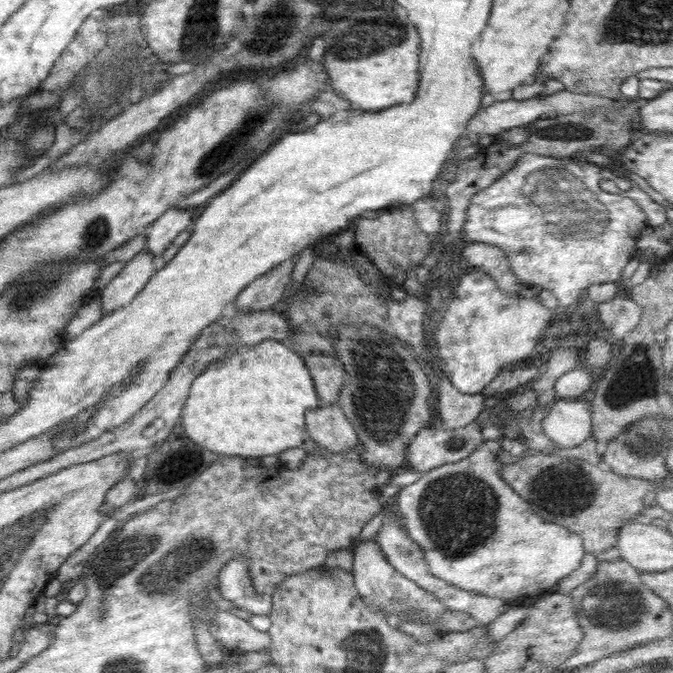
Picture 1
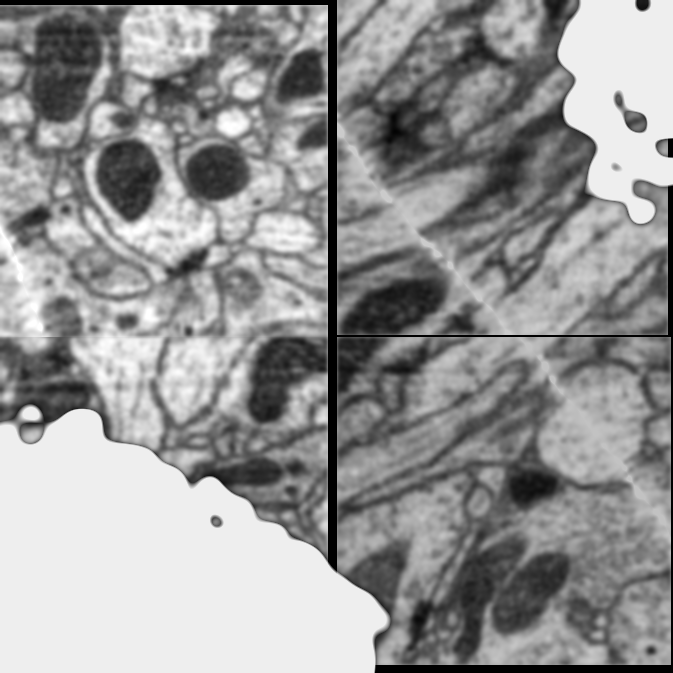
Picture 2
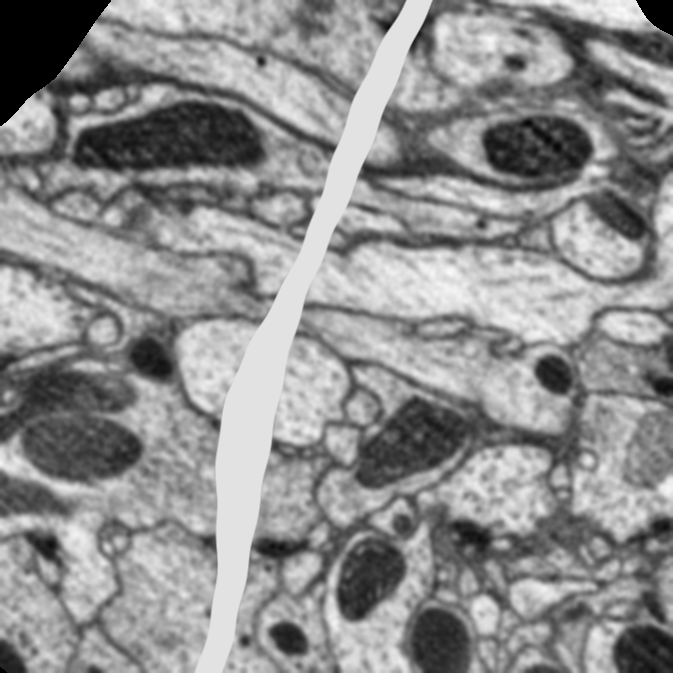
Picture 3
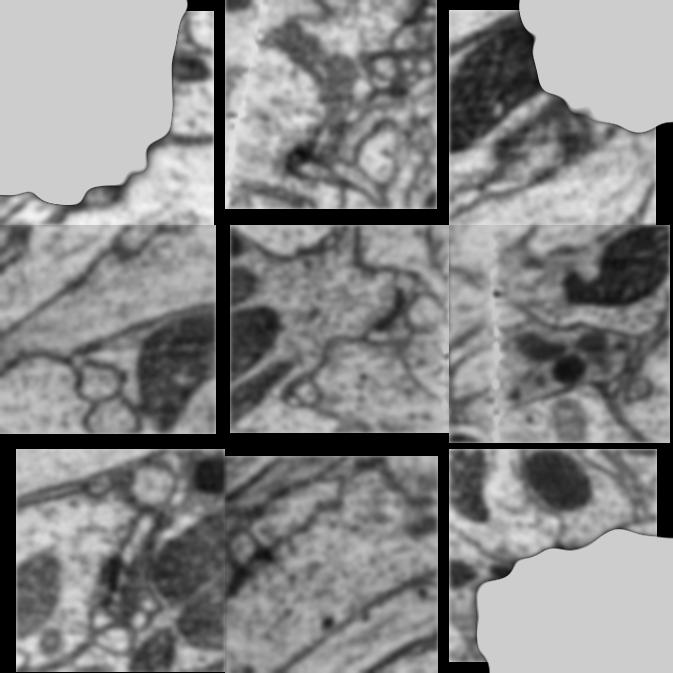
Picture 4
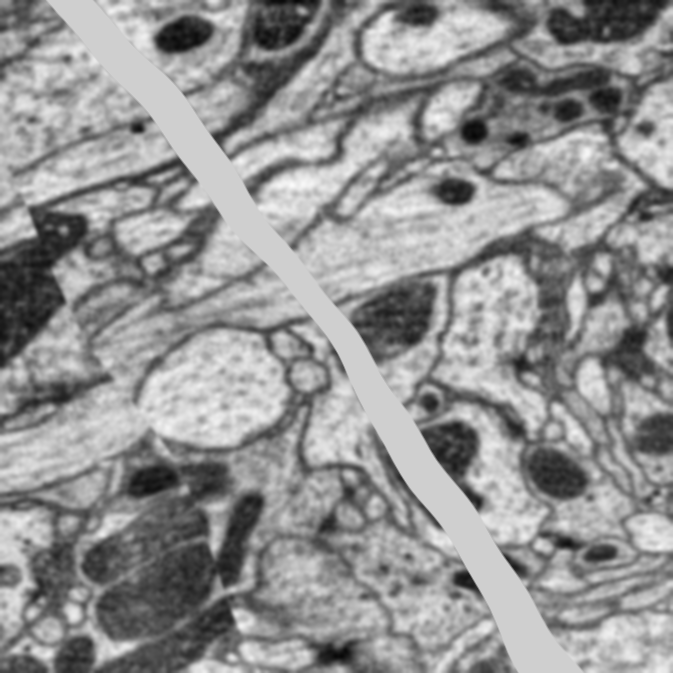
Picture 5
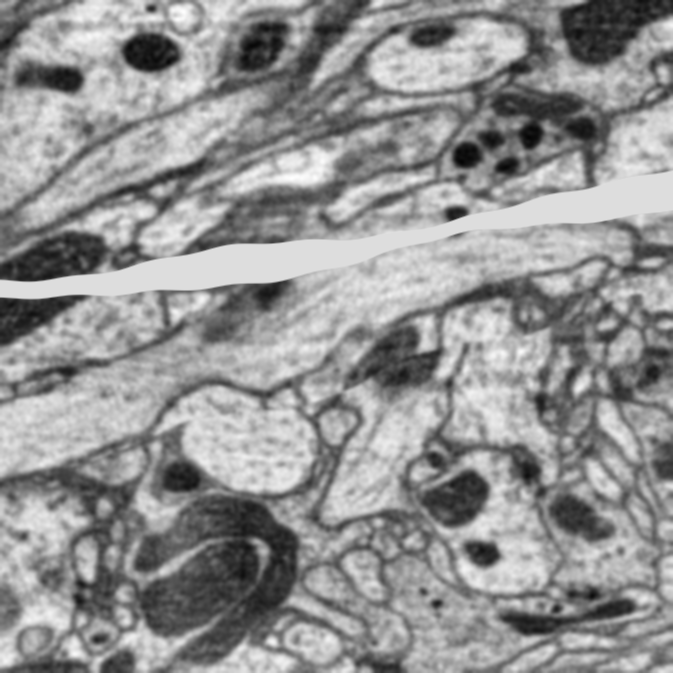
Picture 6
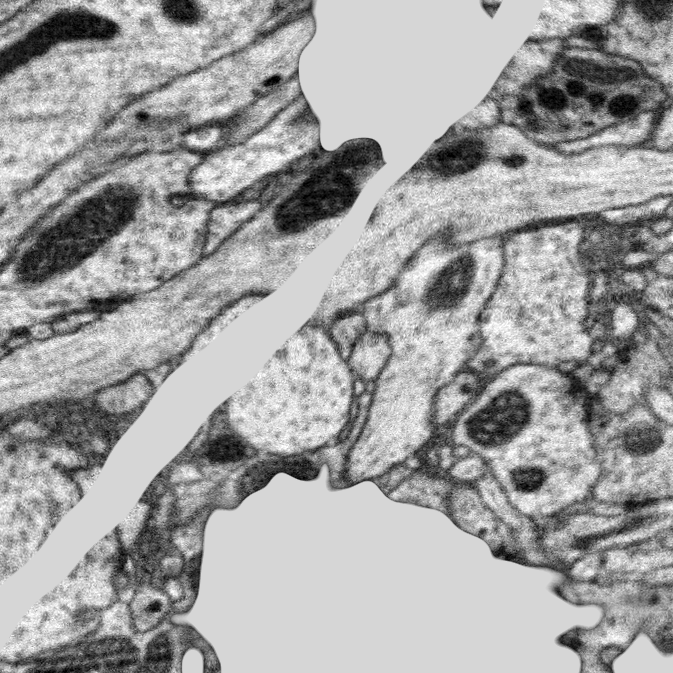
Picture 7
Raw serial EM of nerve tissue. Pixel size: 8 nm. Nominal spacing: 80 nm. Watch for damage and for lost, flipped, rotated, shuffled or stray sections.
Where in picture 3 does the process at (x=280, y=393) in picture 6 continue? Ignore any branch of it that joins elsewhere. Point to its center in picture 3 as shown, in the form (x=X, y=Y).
(x=363, y=411)

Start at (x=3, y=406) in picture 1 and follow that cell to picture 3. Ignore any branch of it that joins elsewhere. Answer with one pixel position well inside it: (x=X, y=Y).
(x=83, y=209)

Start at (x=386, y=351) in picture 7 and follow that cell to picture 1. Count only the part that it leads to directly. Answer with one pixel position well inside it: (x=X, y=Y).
(x=332, y=430)

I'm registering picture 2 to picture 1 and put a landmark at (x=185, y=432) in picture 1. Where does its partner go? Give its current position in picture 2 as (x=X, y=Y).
(x=542, y=456)

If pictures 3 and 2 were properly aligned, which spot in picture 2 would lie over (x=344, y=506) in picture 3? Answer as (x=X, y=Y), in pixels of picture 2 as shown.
(x=60, y=145)

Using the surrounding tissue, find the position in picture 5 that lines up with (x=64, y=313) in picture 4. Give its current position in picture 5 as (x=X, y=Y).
(x=246, y=293)

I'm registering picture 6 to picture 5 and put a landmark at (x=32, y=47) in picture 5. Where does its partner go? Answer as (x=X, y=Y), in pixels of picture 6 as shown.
(x=32, y=31)

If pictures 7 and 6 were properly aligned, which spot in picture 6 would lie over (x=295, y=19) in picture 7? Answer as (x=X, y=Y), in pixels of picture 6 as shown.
(x=256, y=75)

